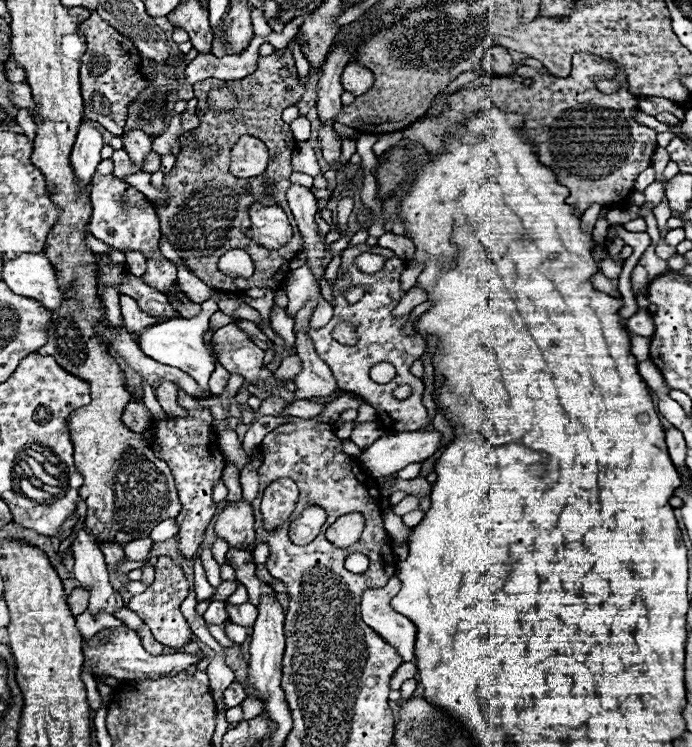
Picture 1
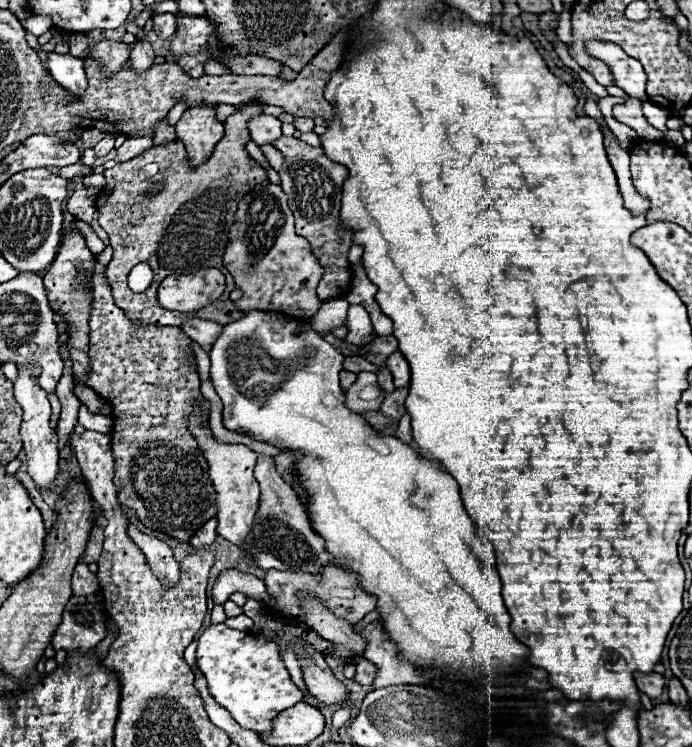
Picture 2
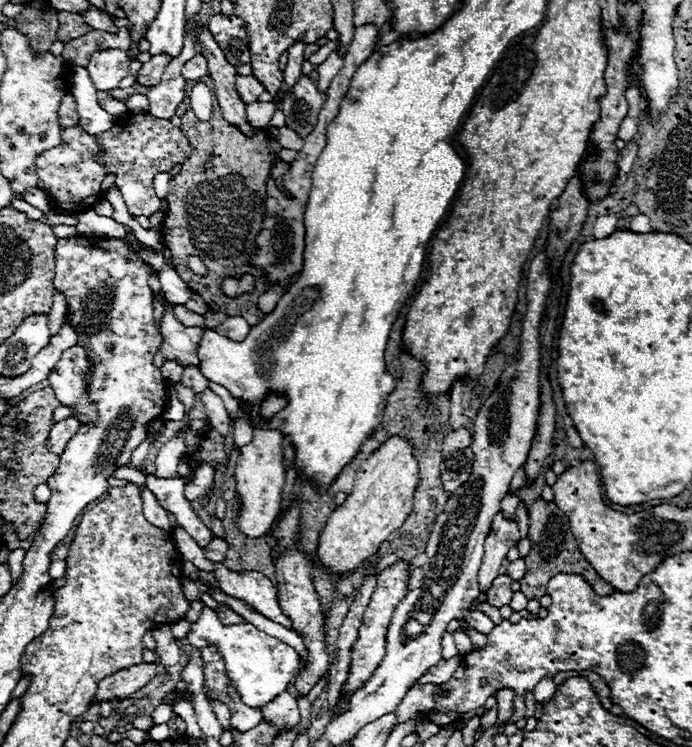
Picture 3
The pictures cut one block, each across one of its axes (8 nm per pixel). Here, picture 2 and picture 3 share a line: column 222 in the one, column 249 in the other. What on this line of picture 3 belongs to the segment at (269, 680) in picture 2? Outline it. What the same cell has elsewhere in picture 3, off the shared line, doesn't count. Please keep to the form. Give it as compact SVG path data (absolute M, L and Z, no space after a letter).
M208 606L202 608L200 618L194 622L192 632L188 634L188 642L200 650L206 646L216 646L216 650L224 658L226 674L232 680L236 692L240 694L240 700L250 708L262 708L278 694L286 692L288 684L296 680L302 666L300 656L288 644L256 630L252 624L222 626Z

